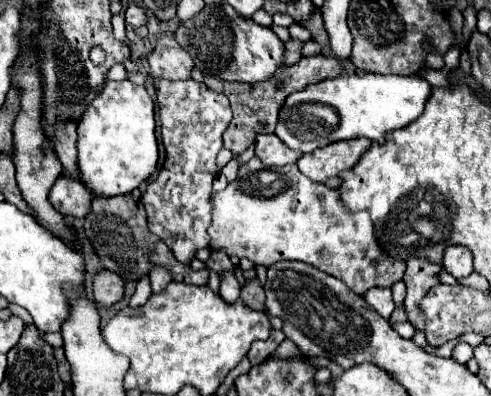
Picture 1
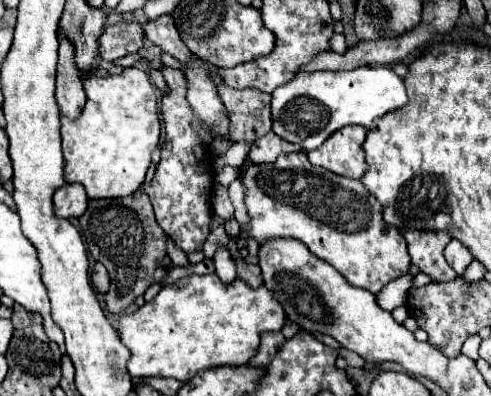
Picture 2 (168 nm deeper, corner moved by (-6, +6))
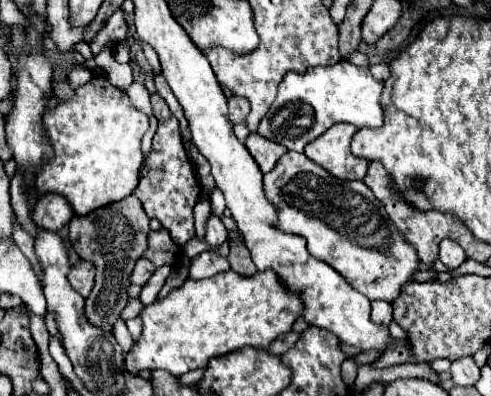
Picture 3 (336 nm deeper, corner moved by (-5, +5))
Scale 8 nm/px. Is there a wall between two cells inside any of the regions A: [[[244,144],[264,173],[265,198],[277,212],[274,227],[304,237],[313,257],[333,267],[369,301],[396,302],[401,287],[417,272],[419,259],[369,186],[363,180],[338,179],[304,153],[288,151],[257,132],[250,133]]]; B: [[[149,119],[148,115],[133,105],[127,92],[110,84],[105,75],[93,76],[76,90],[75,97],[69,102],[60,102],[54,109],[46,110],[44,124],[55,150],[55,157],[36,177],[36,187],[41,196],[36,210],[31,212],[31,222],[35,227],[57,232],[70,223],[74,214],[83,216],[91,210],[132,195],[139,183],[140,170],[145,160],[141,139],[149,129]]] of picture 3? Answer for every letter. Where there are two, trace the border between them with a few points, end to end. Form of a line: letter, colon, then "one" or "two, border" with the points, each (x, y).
A: two, border (288, 151), (274, 163), (270, 170), (264, 173)
B: two, border (41, 195), (45, 192), (62, 194), (70, 202), (74, 213)

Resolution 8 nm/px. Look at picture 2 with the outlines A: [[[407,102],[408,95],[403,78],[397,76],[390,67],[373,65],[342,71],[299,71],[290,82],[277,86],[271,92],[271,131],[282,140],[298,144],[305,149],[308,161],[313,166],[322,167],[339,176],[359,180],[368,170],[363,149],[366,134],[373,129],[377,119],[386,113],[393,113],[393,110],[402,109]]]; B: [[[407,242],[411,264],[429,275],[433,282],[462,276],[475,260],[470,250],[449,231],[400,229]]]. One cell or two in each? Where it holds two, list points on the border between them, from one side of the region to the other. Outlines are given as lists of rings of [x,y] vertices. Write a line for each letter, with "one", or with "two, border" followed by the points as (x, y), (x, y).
A: two, border (368, 130), (358, 124), (348, 124), (334, 131), (321, 144), (307, 152)
B: two, border (453, 237), (444, 247), (442, 253), (445, 261), (456, 275)

